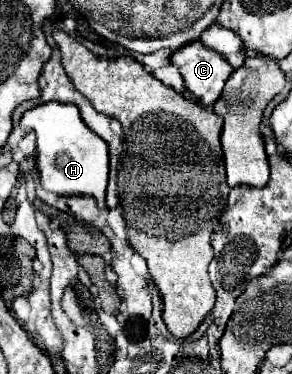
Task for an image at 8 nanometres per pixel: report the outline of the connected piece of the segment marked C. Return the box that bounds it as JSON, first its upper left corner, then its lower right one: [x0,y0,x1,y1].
[171,42,233,106]

